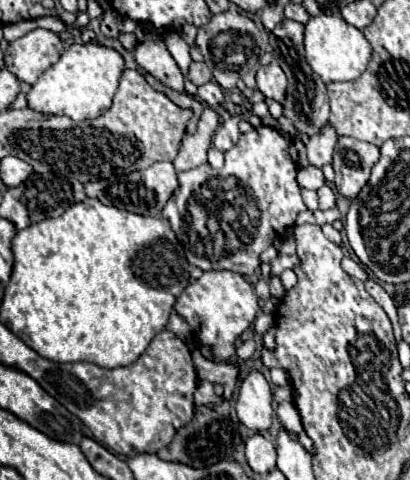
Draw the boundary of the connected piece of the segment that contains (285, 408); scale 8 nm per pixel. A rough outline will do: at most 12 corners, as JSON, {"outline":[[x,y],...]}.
{"outline":[[291,401],[277,405],[277,417],[285,431],[301,435],[301,419]]}

